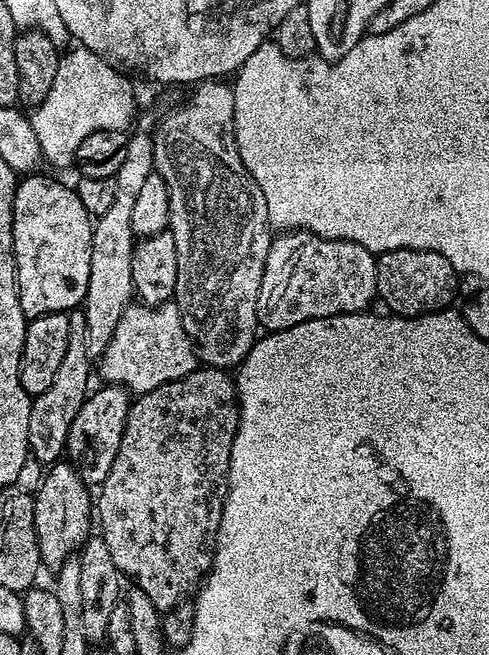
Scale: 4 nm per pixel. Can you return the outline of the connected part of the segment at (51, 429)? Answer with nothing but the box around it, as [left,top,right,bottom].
[28,311,94,466]

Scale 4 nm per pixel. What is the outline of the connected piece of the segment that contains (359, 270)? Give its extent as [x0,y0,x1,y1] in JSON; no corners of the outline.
[258,230,377,332]

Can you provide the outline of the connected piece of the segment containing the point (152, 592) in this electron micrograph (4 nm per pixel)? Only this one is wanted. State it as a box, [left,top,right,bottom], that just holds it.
[94,366,240,613]

